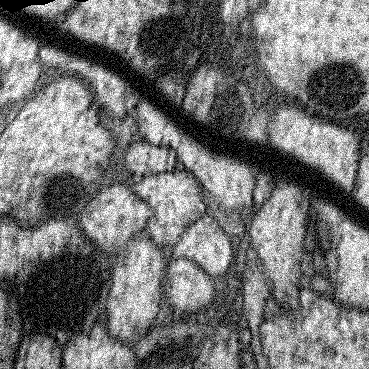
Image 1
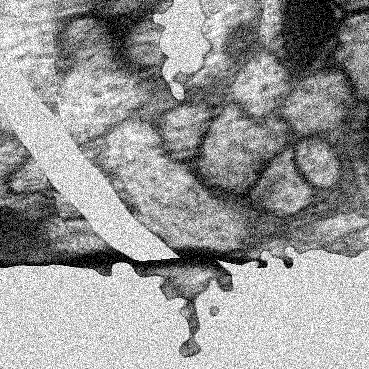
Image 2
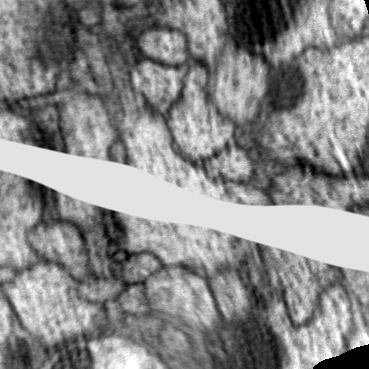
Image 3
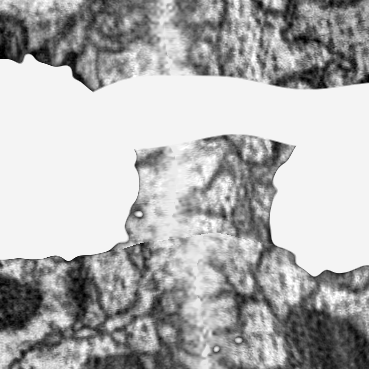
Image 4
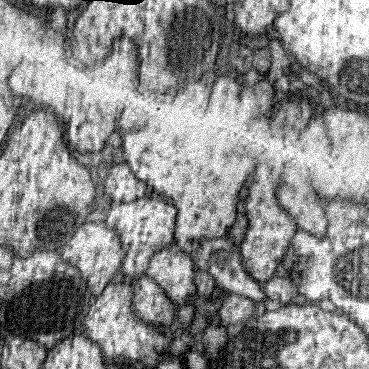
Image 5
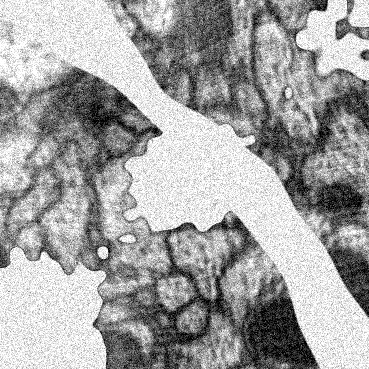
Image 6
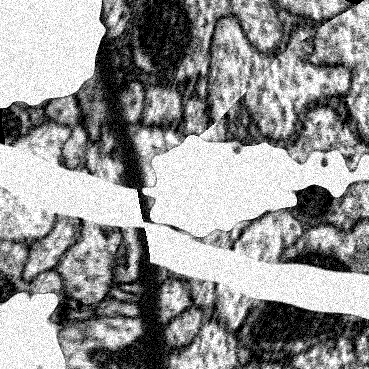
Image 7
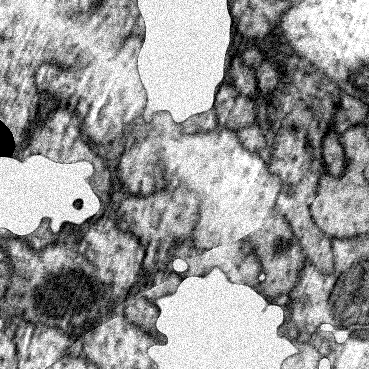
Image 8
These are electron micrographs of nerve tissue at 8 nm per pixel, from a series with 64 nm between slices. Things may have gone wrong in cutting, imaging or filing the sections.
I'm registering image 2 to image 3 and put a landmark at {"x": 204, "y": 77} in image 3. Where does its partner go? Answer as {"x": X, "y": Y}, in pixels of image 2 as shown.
{"x": 278, "y": 124}

